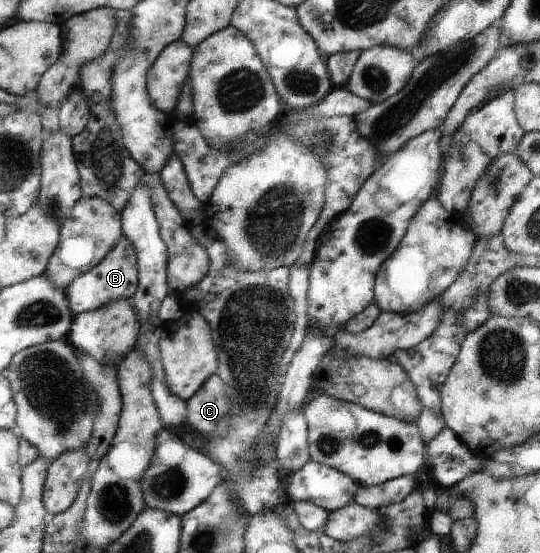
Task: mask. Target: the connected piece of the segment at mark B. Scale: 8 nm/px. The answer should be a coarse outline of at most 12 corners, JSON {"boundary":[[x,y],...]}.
{"boundary":[[123,236],[68,293],[79,315],[132,299],[137,249]]}

